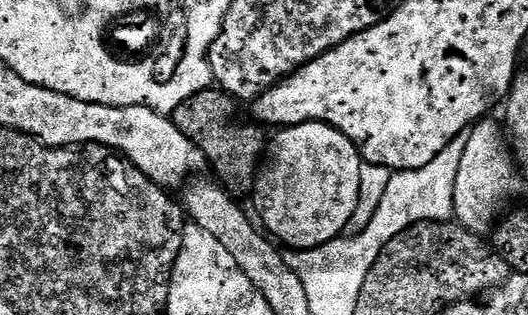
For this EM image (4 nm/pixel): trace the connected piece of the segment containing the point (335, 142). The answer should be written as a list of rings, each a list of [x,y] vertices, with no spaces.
[[[305,121],[302,125],[288,125],[277,130],[268,145],[264,164],[258,170],[252,202],[258,208],[257,220],[261,228],[275,242],[294,251],[315,249],[347,232],[346,224],[354,221],[360,195],[360,167],[362,156],[345,135],[323,121]]]

